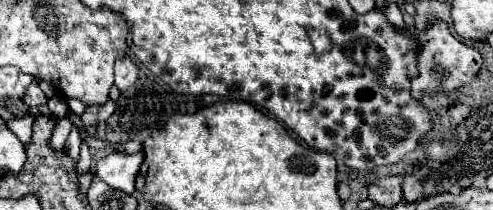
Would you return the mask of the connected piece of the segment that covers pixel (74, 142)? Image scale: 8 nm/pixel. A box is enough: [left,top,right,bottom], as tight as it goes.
[65,130,81,160]

